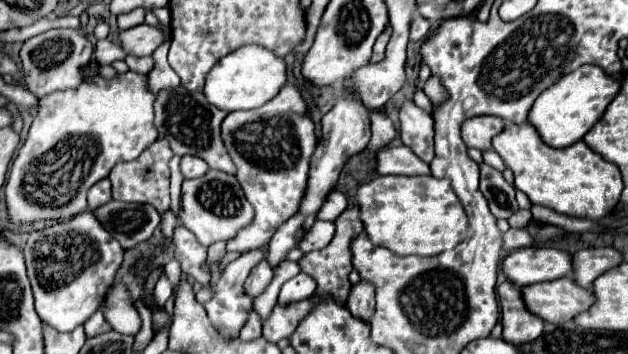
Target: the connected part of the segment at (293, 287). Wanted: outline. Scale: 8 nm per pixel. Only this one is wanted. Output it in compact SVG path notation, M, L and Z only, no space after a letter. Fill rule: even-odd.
M300 272L295 277L285 282L285 285L281 287L279 303L287 305L287 303L299 301L299 299L307 299L307 297L311 297L311 295L313 295L313 291L315 291L315 289L315 280L307 274Z

